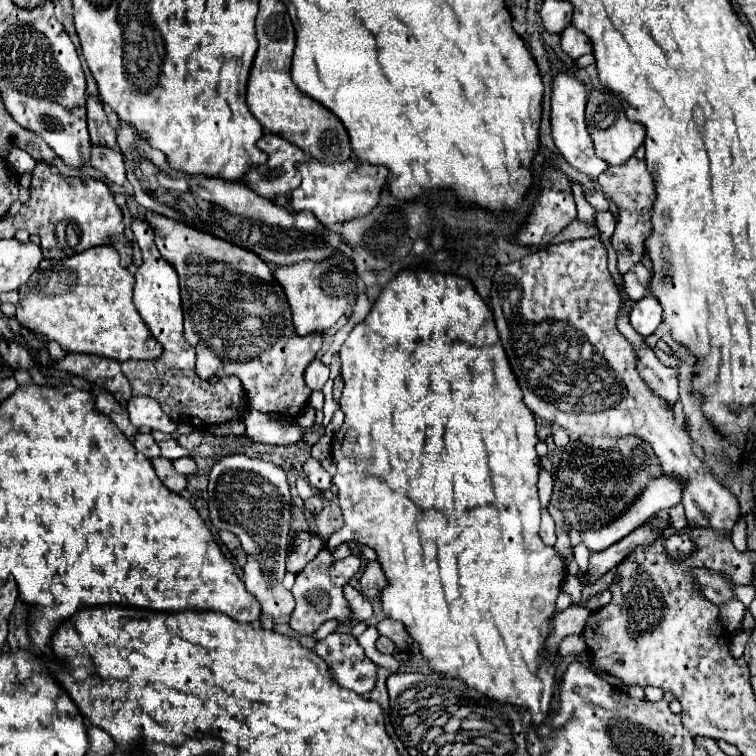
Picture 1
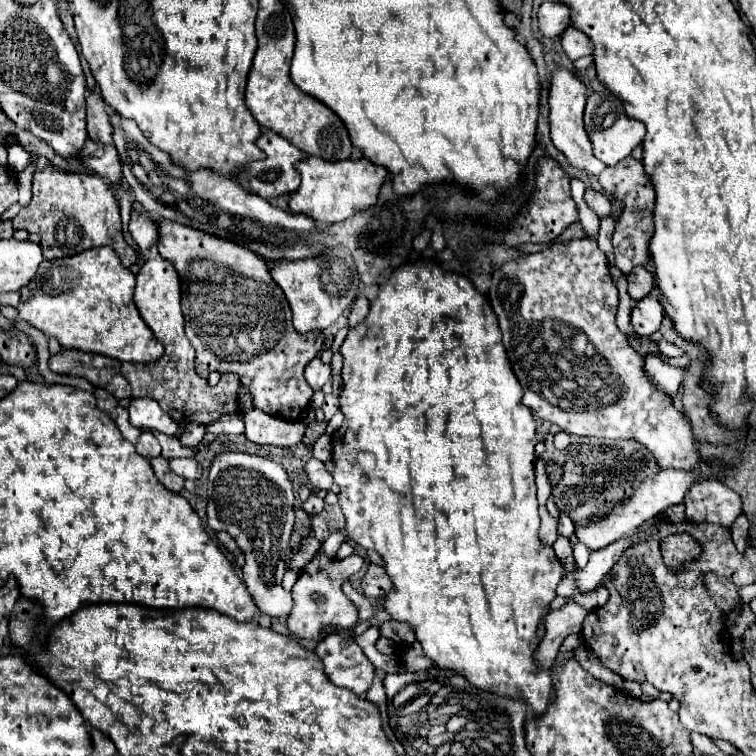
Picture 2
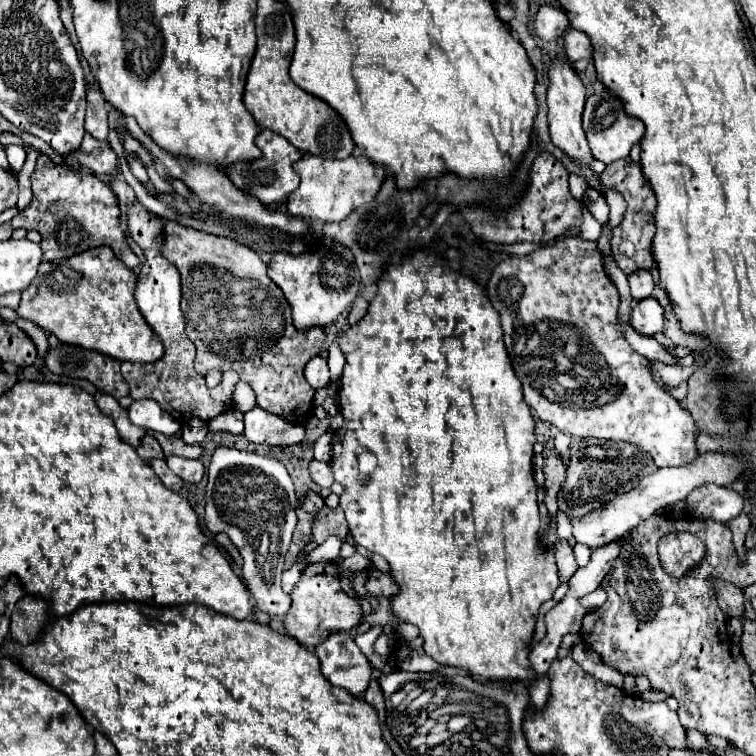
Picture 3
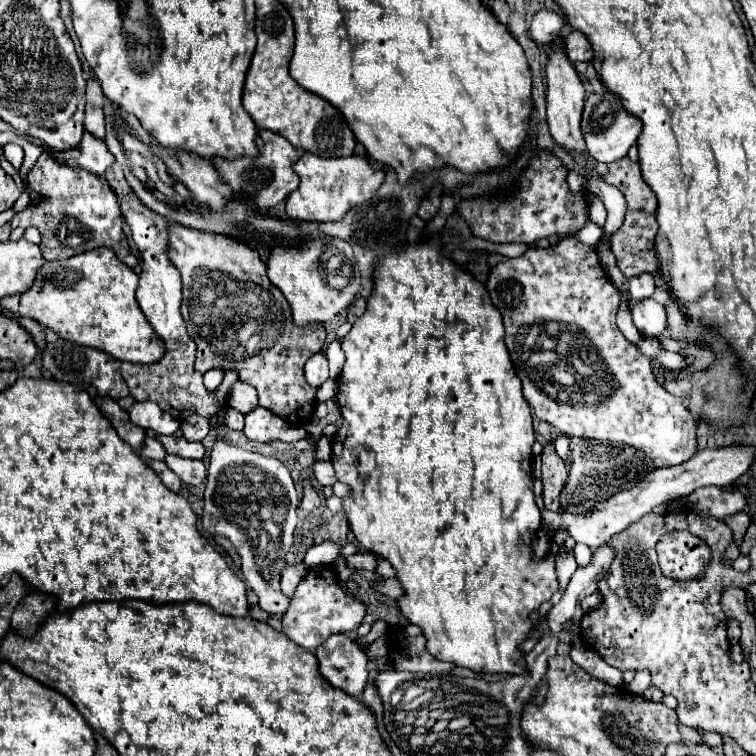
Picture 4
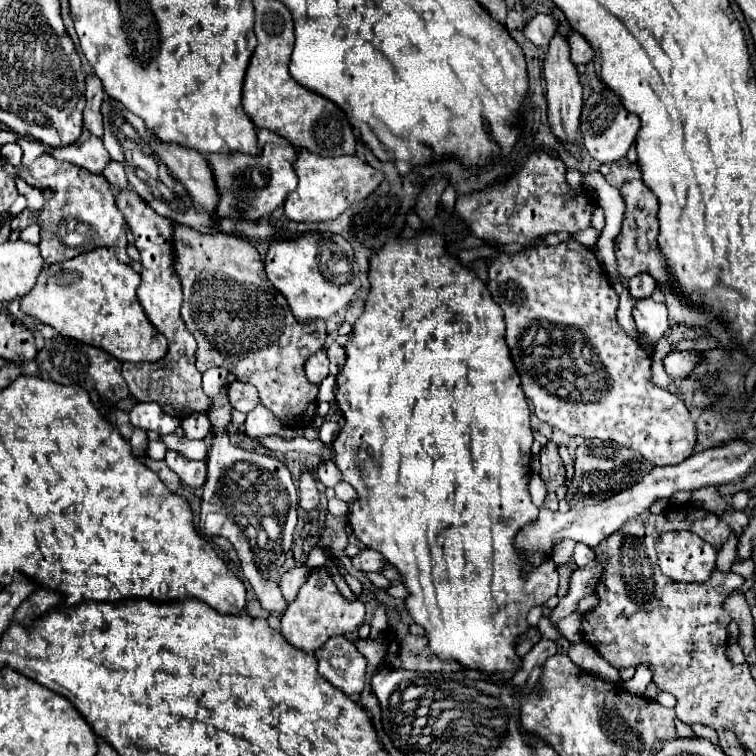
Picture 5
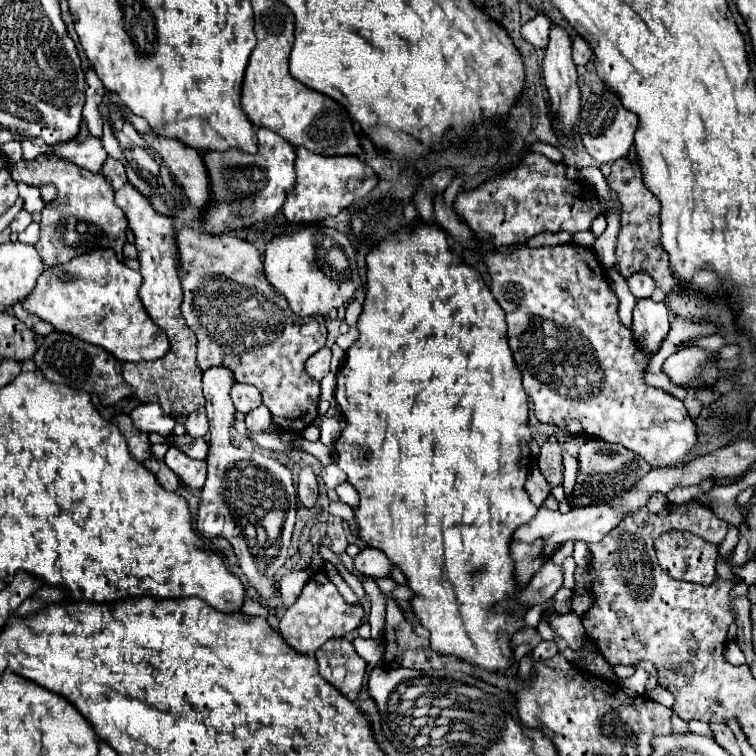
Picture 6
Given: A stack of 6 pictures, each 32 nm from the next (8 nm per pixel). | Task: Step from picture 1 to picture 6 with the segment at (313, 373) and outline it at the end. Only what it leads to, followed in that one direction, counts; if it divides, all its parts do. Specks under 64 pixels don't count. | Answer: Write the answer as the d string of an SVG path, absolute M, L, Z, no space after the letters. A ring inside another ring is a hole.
M324 346L322 350L318 350L308 362L306 362L306 372L314 378L314 380L322 380L328 372L330 372L330 358L332 358L332 350L328 346Z

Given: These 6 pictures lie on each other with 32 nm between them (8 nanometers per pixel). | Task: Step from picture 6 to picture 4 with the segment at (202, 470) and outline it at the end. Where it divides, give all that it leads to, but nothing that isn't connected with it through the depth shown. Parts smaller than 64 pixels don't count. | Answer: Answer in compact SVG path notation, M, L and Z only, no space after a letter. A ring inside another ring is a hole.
M166 454L164 460L166 460L168 468L180 476L180 480L184 484L200 486L202 480L206 478L206 466L202 460L188 460L188 458L182 458L176 454Z

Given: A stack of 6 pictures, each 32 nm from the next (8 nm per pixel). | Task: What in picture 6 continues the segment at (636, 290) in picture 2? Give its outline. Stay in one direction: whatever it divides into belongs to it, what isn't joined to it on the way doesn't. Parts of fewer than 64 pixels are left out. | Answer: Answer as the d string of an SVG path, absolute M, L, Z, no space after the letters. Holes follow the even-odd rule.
M634 272L632 278L628 278L628 286L636 298L648 298L648 296L652 296L656 282L646 272Z

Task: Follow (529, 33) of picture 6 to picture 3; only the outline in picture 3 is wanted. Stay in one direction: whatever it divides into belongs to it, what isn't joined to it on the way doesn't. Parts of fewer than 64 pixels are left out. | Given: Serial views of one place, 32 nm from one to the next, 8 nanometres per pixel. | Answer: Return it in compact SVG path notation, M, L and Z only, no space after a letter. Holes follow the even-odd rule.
M542 6L534 18L534 36L540 40L556 40L564 34L568 26L568 16L562 8Z

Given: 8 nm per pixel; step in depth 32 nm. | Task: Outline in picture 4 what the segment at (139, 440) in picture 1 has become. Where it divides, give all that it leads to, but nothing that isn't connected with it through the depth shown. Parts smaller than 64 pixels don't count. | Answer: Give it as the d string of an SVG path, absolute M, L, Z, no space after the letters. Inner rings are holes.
M146 438L146 444L144 448L140 450L140 456L146 460L146 458L158 458L158 460L164 460L166 452L164 452L164 446L156 440L156 438Z

